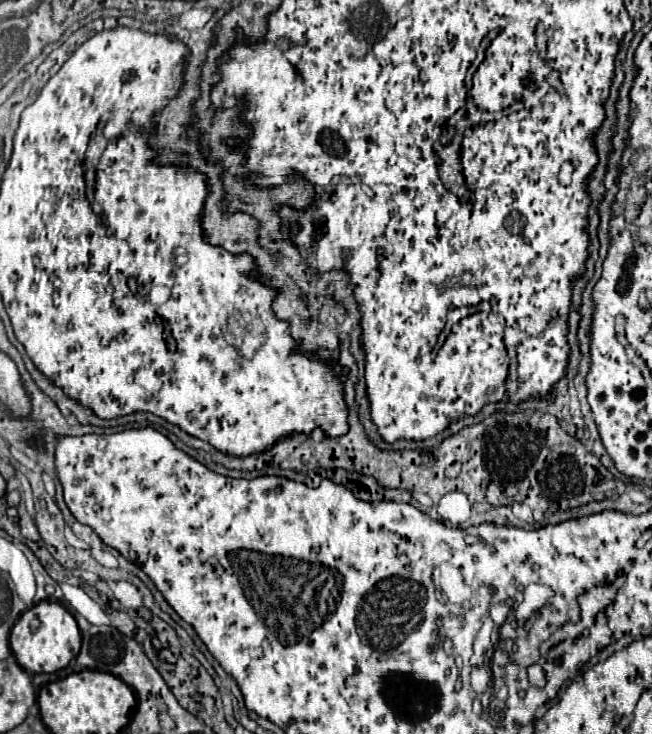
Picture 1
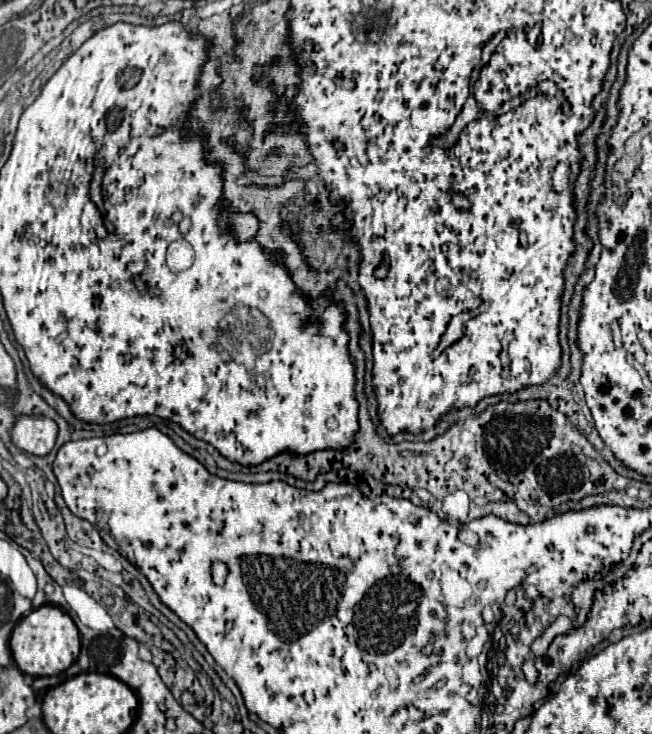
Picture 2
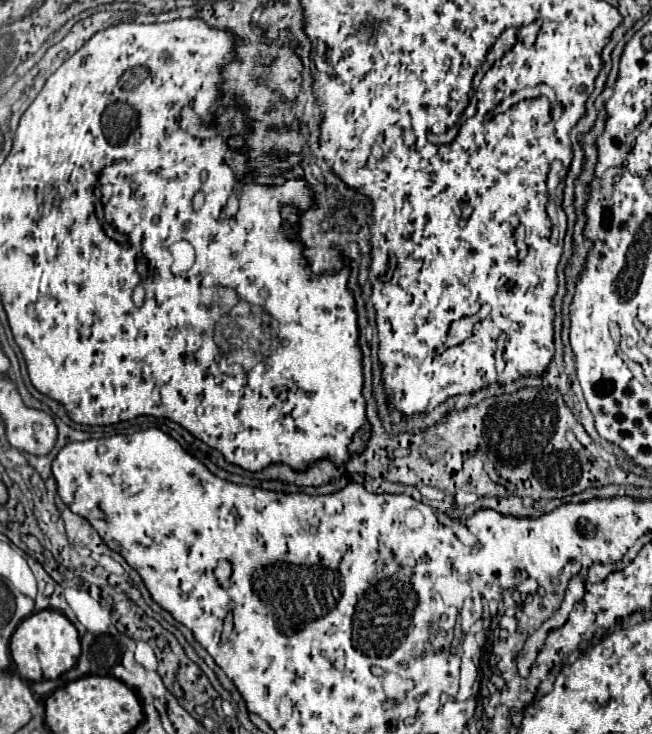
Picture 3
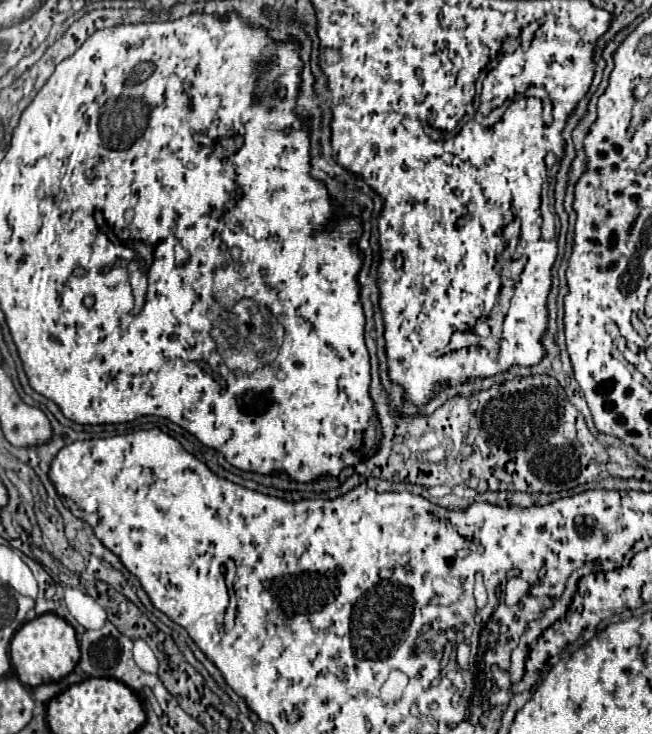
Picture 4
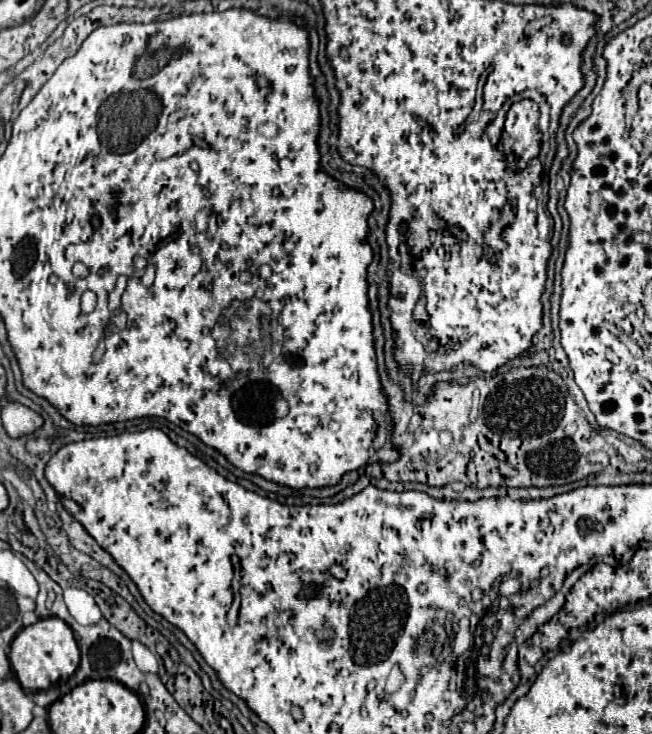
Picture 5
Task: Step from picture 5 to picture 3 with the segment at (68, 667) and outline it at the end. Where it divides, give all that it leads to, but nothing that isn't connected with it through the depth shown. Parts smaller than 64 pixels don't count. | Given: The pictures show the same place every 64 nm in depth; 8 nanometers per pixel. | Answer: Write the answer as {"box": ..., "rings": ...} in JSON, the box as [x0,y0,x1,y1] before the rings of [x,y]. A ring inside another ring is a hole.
{"box":[10,610,80,682],"rings":[[[40,610],[24,618],[10,640],[12,660],[18,674],[28,682],[56,680],[60,674],[68,672],[80,656],[80,638],[74,624],[58,610]]]}

